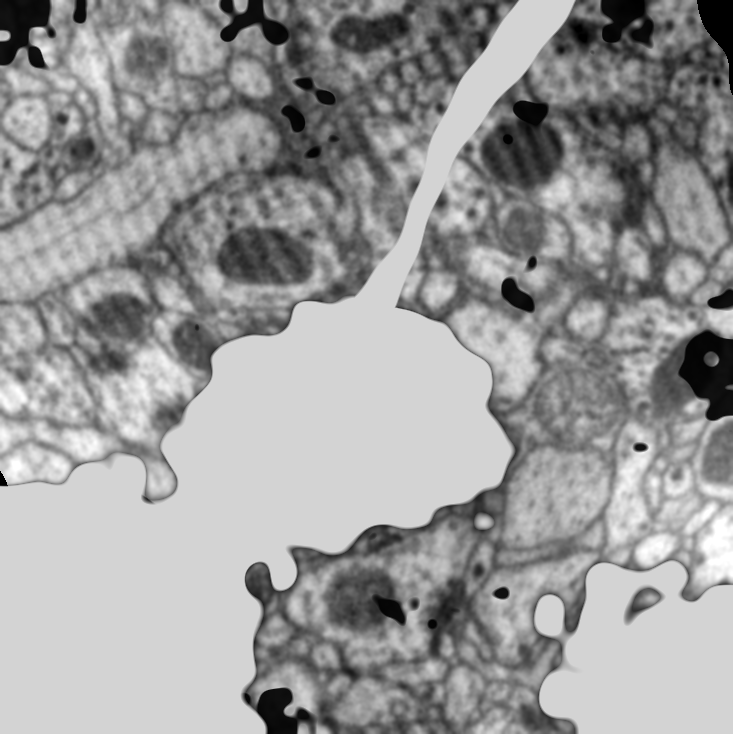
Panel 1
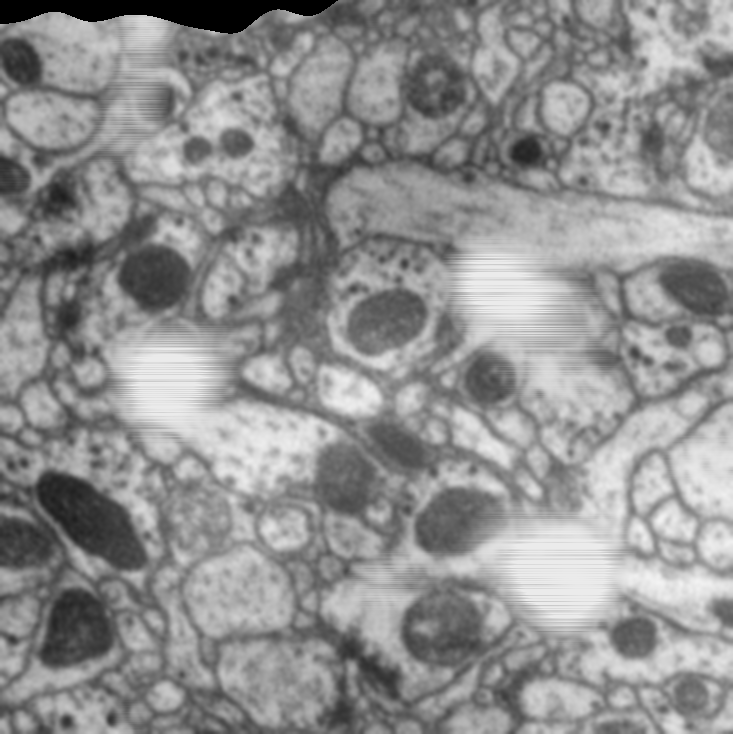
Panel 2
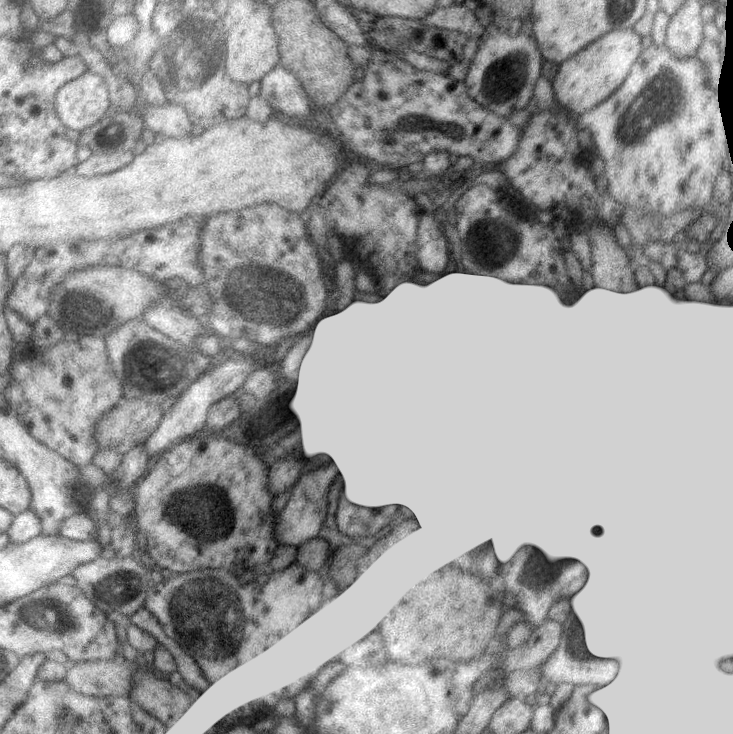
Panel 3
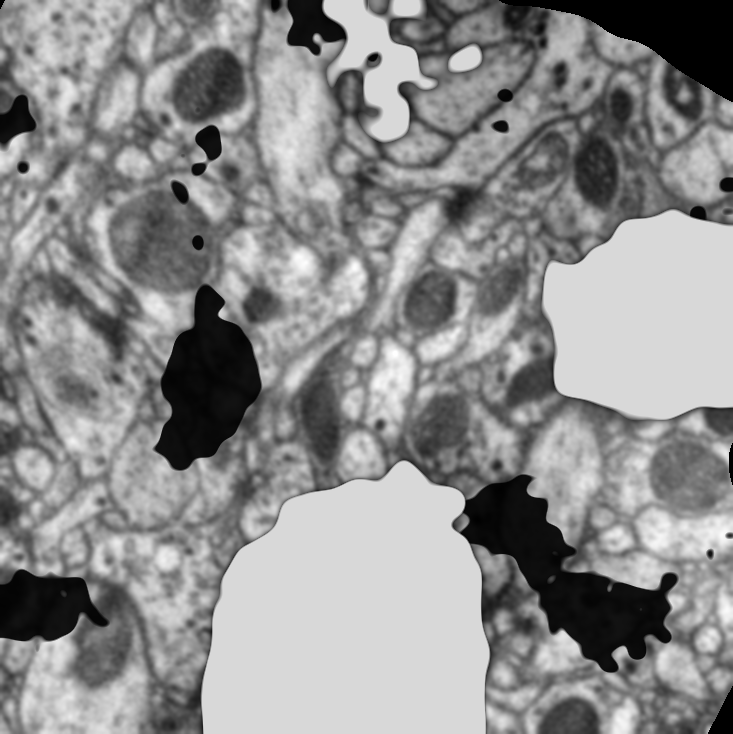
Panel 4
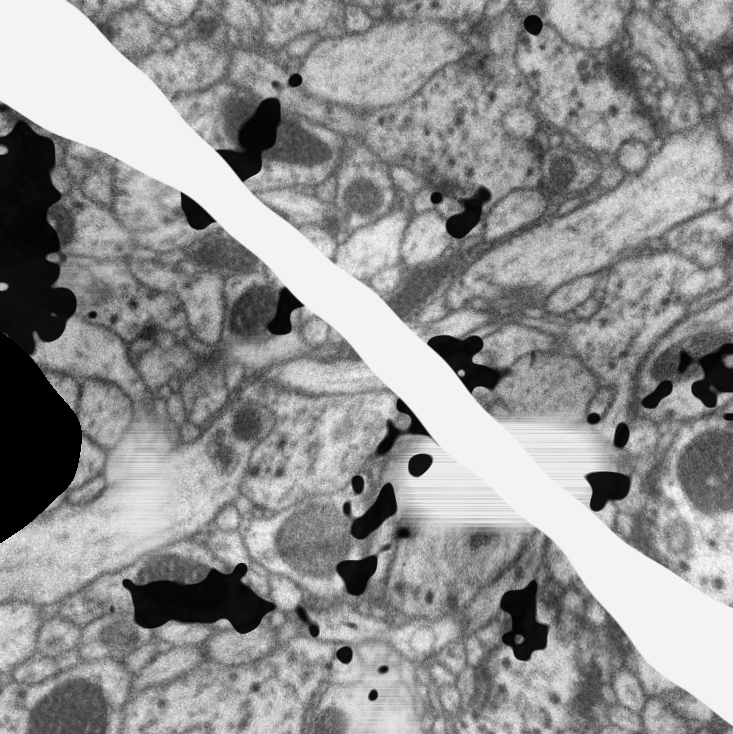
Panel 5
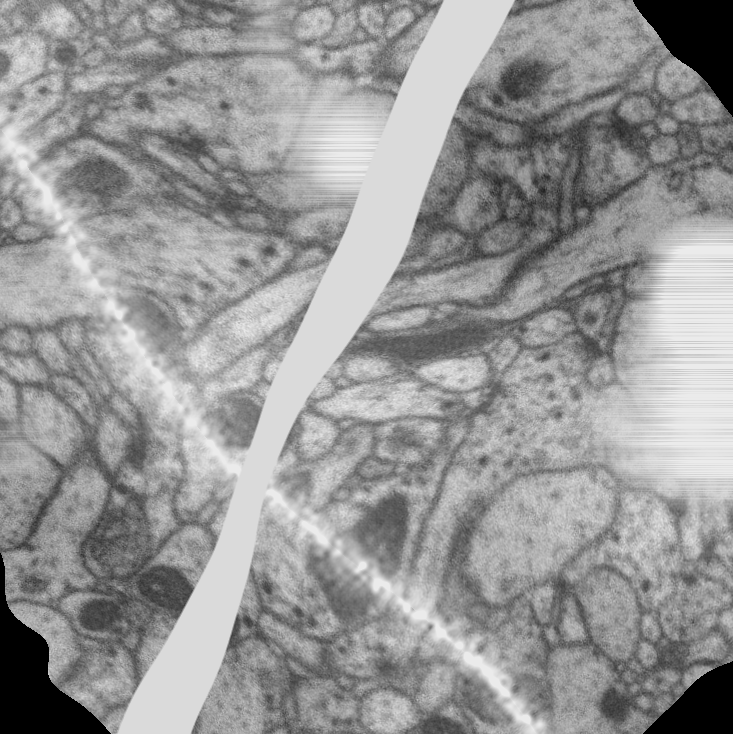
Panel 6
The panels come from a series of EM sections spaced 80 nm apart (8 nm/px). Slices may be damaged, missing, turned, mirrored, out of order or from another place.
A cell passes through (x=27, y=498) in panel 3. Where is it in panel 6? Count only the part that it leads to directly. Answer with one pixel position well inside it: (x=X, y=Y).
(x=53, y=426)

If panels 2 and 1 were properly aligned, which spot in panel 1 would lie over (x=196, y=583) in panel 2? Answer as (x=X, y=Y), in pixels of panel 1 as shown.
(x=599, y=460)

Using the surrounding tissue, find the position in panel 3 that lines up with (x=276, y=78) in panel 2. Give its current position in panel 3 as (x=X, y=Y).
(x=360, y=52)

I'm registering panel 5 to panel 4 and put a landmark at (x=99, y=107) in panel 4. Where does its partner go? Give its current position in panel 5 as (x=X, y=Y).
(x=277, y=648)

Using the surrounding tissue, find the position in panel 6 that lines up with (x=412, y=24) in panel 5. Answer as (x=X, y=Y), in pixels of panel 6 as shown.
(x=579, y=542)

